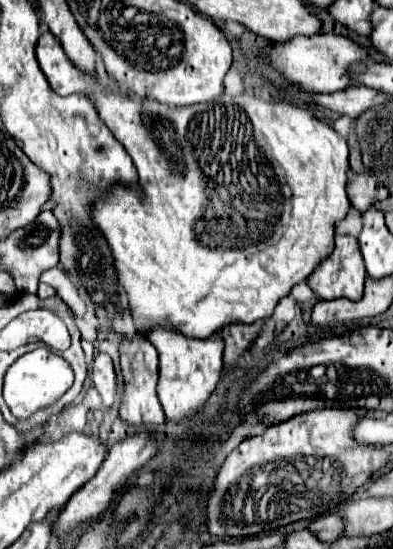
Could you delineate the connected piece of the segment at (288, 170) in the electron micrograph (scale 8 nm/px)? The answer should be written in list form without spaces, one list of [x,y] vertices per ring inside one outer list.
[[[43,31],[39,41],[37,41],[37,61],[39,61],[43,75],[47,77],[49,85],[51,85],[51,89],[57,95],[71,95],[71,93],[79,93],[79,91],[91,95],[91,99],[97,105],[99,117],[113,131],[115,139],[123,143],[125,151],[131,155],[131,159],[137,167],[139,185],[141,185],[143,193],[139,193],[135,189],[127,189],[127,187],[115,187],[115,189],[111,189],[111,193],[107,197],[103,197],[95,203],[95,207],[91,209],[91,217],[93,217],[93,223],[105,235],[105,239],[107,239],[107,243],[113,251],[119,283],[125,287],[125,291],[129,295],[133,321],[135,321],[139,331],[145,331],[147,327],[157,325],[157,323],[171,323],[183,335],[205,339],[205,337],[211,337],[217,331],[221,331],[223,327],[233,325],[233,323],[251,325],[255,321],[267,319],[267,317],[273,315],[273,309],[277,307],[279,299],[287,297],[293,285],[307,281],[307,277],[315,271],[315,267],[333,251],[335,223],[345,219],[345,215],[351,209],[351,201],[347,197],[349,151],[347,151],[345,139],[341,139],[333,131],[333,127],[329,127],[327,123],[317,121],[309,111],[299,109],[295,105],[287,105],[283,101],[281,103],[275,103],[275,101],[265,103],[259,97],[247,97],[247,95],[231,97],[231,95],[225,95],[225,93],[213,103],[201,103],[201,105],[191,105],[191,107],[169,107],[169,105],[161,105],[161,103],[151,101],[151,99],[133,101],[127,95],[105,93],[101,79],[95,77],[95,75],[83,75],[69,61],[61,43],[49,31]]]

